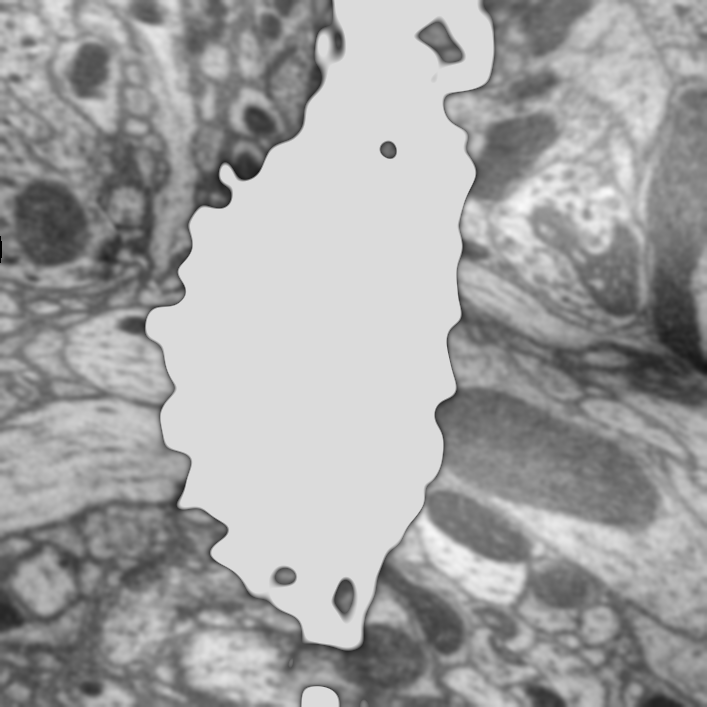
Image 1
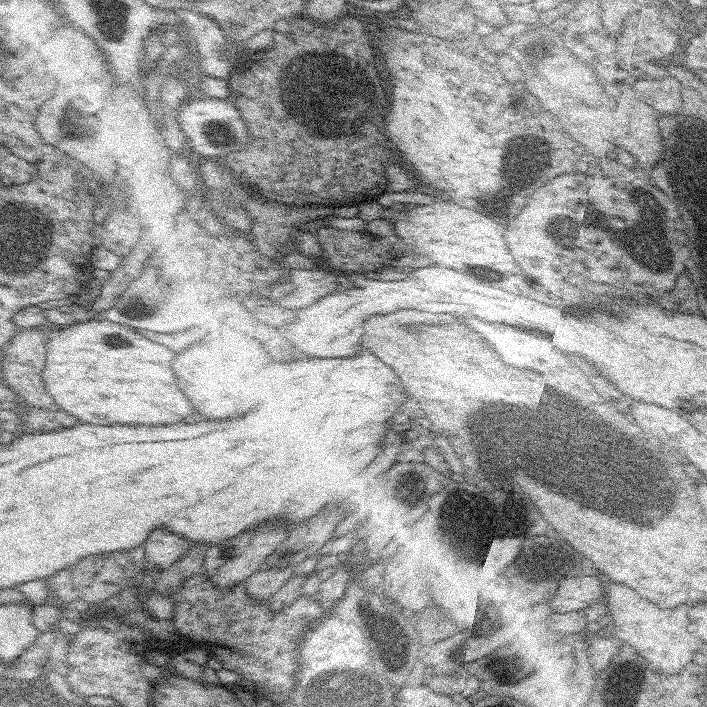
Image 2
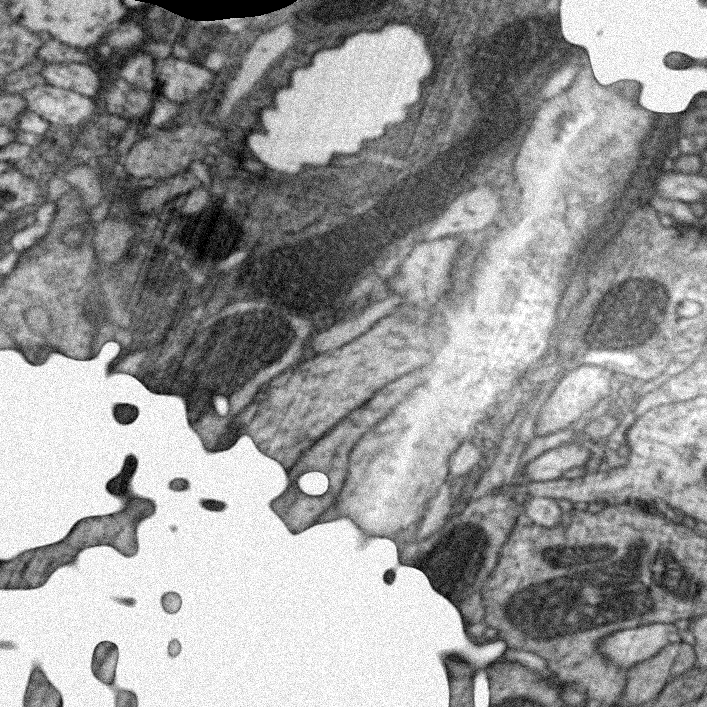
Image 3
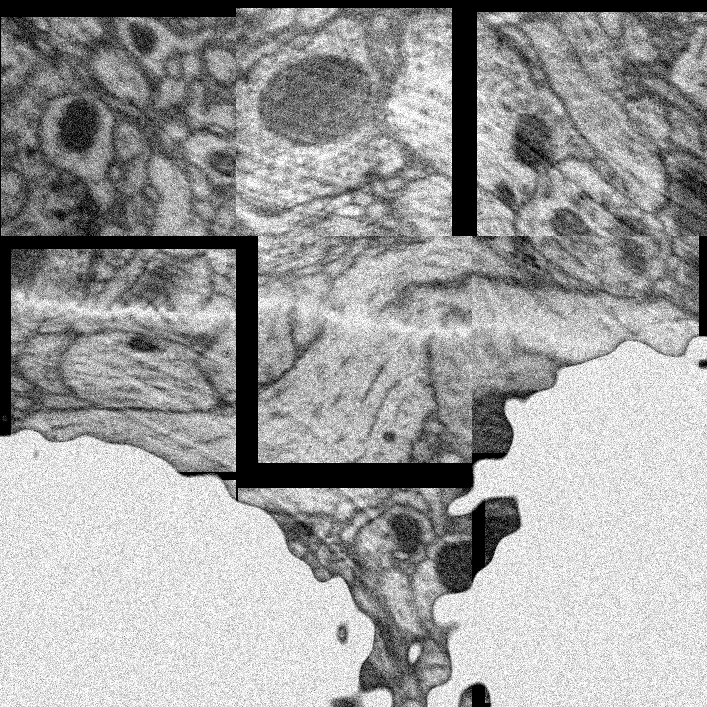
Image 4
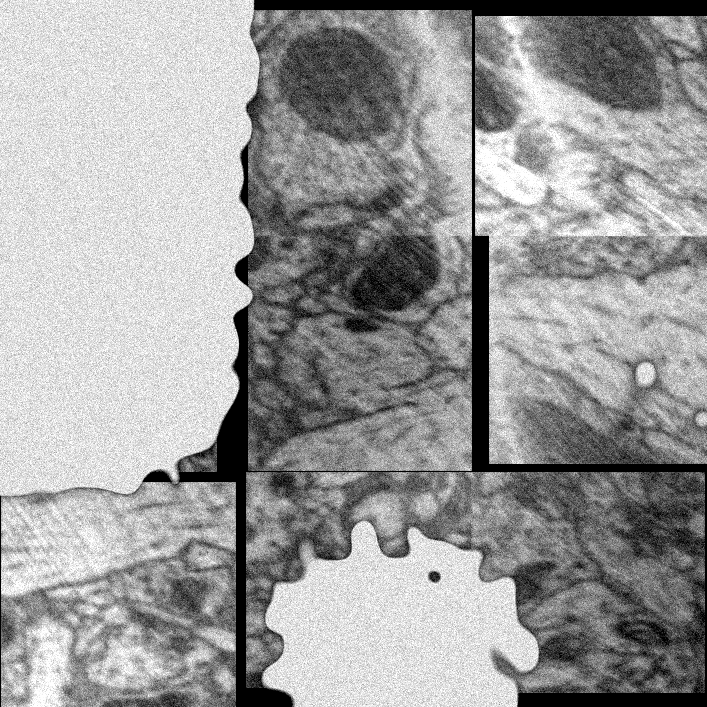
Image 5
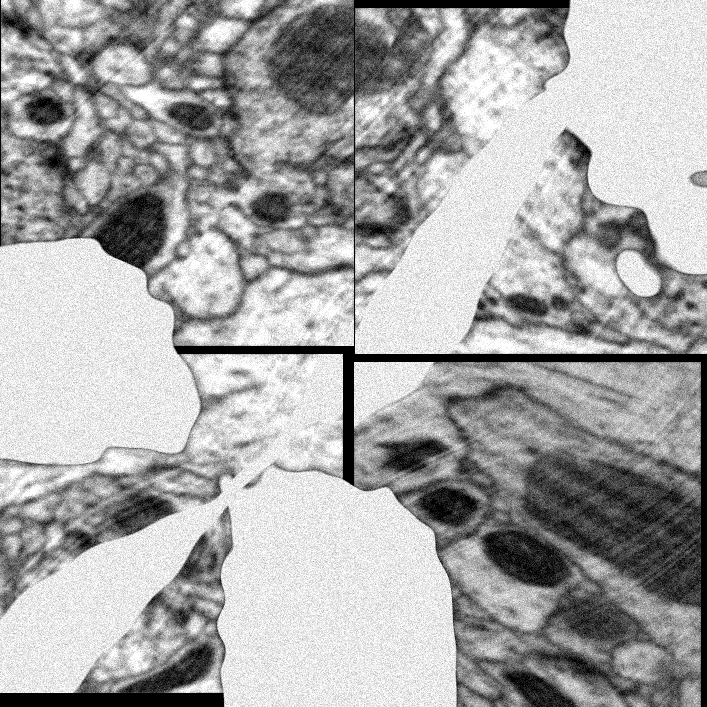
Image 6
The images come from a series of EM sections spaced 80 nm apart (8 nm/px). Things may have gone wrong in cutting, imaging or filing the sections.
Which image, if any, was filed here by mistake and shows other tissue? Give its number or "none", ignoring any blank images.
3

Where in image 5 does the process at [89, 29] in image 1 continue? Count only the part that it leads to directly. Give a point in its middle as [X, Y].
[376, 514]

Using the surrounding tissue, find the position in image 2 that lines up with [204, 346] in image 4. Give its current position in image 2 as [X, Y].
[175, 348]

